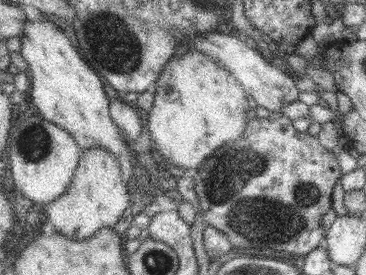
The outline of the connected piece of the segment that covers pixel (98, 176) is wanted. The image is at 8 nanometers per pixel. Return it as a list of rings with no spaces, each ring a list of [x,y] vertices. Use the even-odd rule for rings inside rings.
[[[104,148],[81,150],[80,162],[74,170],[72,183],[62,196],[41,207],[54,229],[66,238],[82,240],[106,227],[112,228],[130,205],[129,181],[122,177],[118,159]]]

